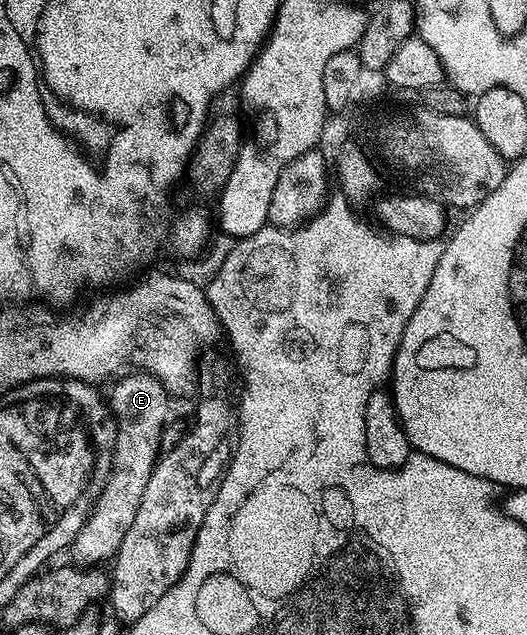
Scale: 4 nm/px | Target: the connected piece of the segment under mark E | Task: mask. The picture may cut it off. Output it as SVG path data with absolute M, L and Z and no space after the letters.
M133 370L123 379L117 380L110 389L108 402L120 420L118 440L114 446L114 467L105 489L98 496L93 511L72 544L72 552L78 558L75 560L82 565L98 565L103 562L101 559L110 561L118 554L120 541L124 541L140 509L144 489L148 489L148 477L152 477L163 450L162 434L166 431L166 418L170 415L170 392L164 389L159 379L146 371Z

